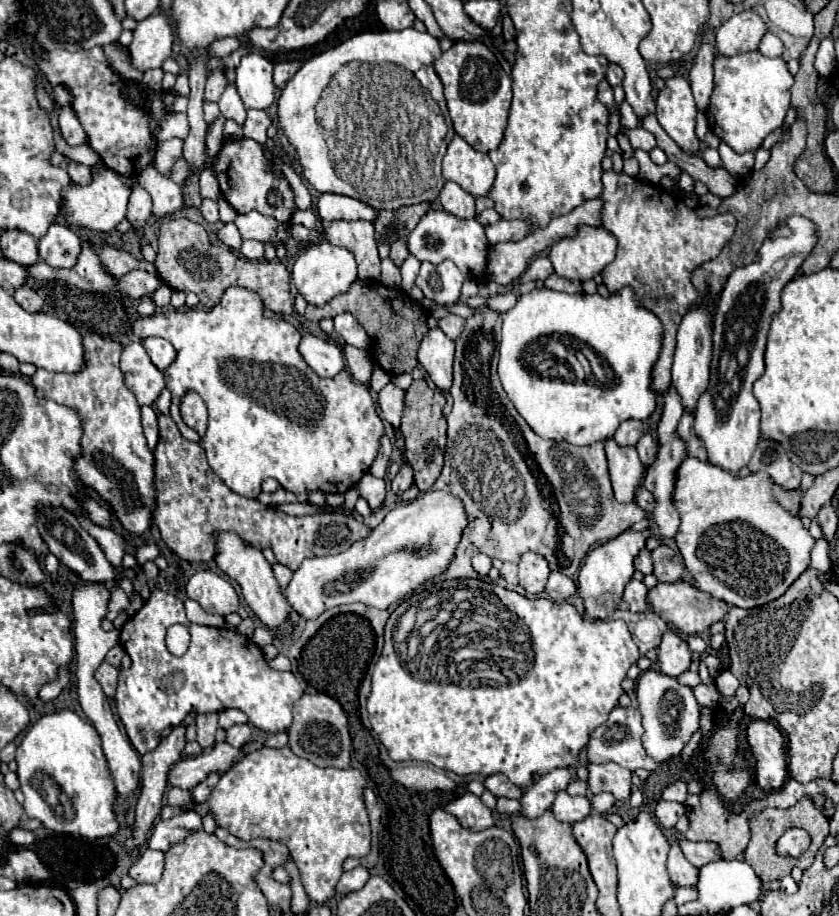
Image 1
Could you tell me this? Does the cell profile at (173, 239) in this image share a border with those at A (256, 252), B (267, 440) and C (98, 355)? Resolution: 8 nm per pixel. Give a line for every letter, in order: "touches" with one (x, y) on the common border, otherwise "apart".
A: touches (251, 259)
B: touches (242, 287)
C: apart

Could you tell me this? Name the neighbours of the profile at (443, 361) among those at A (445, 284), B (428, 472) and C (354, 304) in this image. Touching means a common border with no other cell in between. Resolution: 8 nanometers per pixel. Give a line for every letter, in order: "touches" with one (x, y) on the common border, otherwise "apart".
A: apart
B: touches (432, 385)
C: touches (418, 347)

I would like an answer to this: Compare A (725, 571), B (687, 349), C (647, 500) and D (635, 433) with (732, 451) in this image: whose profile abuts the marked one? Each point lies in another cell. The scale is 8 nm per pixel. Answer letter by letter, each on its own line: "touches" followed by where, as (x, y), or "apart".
A: touches (721, 468)
B: touches (709, 365)
C: apart
D: apart

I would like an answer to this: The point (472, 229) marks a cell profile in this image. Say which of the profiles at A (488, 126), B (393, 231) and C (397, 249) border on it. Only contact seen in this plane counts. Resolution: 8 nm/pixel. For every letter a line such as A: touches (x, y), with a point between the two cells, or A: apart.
A: apart
B: touches (417, 223)
C: touches (408, 249)

